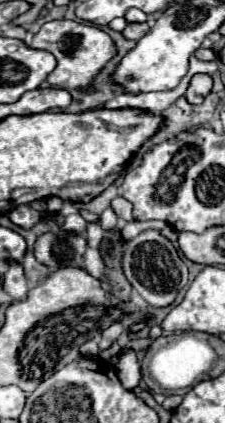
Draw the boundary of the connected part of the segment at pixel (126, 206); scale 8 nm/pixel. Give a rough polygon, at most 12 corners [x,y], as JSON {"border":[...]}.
{"border":[[124,197],[112,201],[112,209],[120,219],[134,221],[132,203]]}

